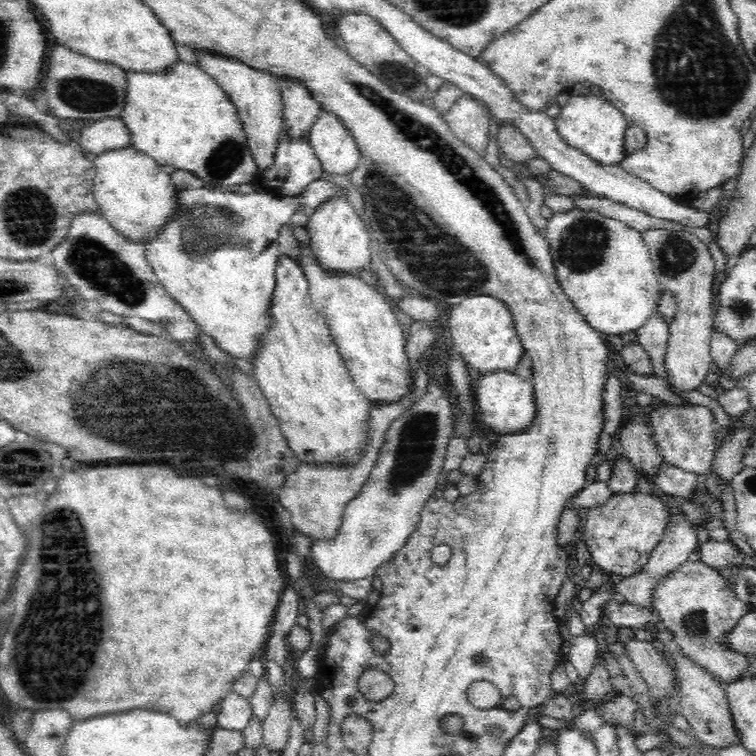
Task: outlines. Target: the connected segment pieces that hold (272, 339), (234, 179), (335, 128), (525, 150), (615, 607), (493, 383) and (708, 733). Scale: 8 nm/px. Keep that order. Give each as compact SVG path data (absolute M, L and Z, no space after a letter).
M281 254L275 270L275 289L271 300L271 319L272 324L266 333L263 334L260 348L255 352L251 363L253 364L254 376L257 384L270 404L273 416L280 422L280 429L284 433L284 438L288 441L289 448L295 453L295 456L304 464L356 464L366 448L368 435L370 431L370 408L372 402L360 389L356 387L349 370L345 365L344 359L339 353L337 344L333 341L326 317L318 310L318 307L313 303L309 293L309 282L304 274L303 268L297 263L297 259L293 259L288 255Z
M179 60L162 72L126 71L126 78L125 105L119 117L126 123L136 150L153 158L158 164L169 164L176 169L191 172L203 181L204 186L212 189L242 186L254 180L258 172L236 105L216 80L198 64Z
M321 109L308 137L325 172L349 175L360 164L356 139L336 114Z
M501 123L494 134L497 138L497 146L500 152L514 163L524 165L538 157L536 149L530 144L528 137L524 136L522 131L516 126L510 123Z
M609 600L609 603L603 609L603 614L608 616L612 624L620 629L626 628L632 630L635 628L645 629L648 625L660 627L661 620L656 610L646 610L635 604L616 603L615 600Z
M492 371L481 373L473 383L475 404L480 407L478 420L484 422L498 436L512 436L528 430L536 416L536 398L530 381L525 381L515 372Z
M674 648L672 655L674 655L674 661L677 662L676 673L679 680L678 710L682 716L687 718L693 736L696 736L704 746L708 747L722 749L736 746L736 744L742 745L740 733L736 733L736 725L734 725L732 713L730 713L724 684L694 664L681 653L679 648Z

